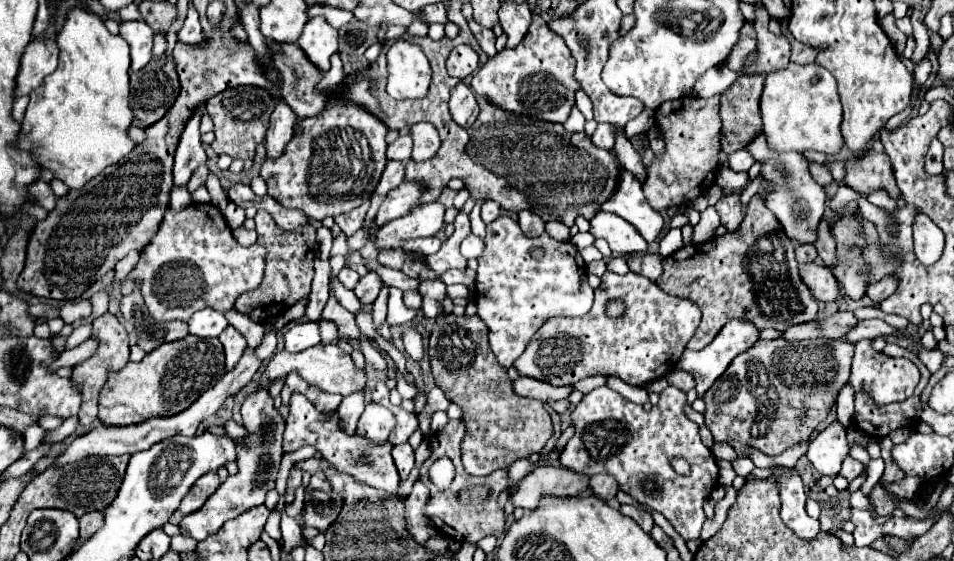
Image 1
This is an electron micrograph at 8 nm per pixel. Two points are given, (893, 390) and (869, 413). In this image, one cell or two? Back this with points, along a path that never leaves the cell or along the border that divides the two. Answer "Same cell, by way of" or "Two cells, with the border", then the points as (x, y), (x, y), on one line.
Two cells, with the border (855, 394), (863, 393), (870, 396), (876, 407), (905, 401), (914, 394), (921, 377), (919, 369), (909, 359), (889, 356), (883, 351)

